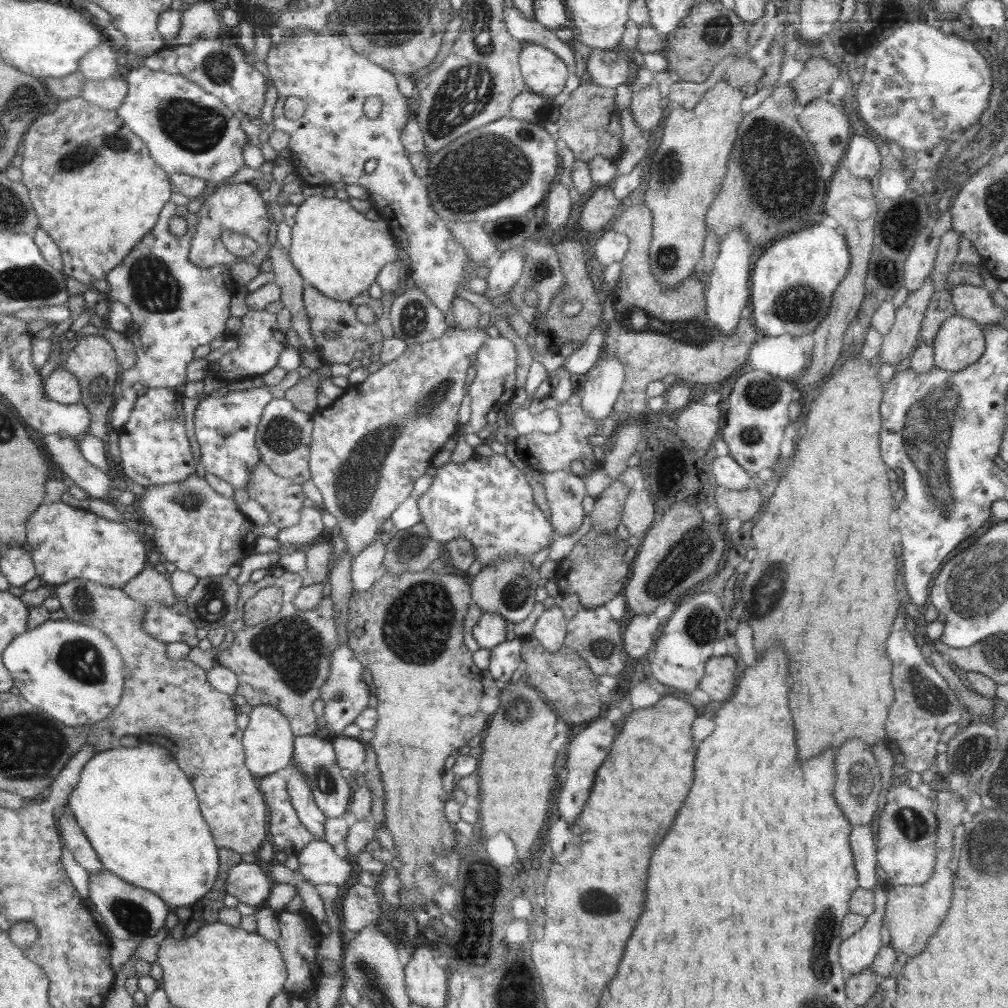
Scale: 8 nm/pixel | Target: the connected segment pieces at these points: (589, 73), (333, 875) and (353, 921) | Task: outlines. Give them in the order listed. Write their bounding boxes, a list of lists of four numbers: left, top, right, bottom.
[[586,49,629,88],[297,840,352,885],[339,892,380,933]]

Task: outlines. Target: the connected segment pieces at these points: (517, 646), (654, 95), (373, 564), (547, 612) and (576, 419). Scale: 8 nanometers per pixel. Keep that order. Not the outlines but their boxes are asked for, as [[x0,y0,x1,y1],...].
[[488,636,522,684],[629,82,665,135],[351,537,386,592],[532,606,567,652],[524,390,617,473]]

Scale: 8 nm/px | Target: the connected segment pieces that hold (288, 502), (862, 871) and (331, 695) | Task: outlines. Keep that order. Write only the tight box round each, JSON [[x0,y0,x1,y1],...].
[[245,460,305,529],[849,824,877,890],[320,644,370,737]]

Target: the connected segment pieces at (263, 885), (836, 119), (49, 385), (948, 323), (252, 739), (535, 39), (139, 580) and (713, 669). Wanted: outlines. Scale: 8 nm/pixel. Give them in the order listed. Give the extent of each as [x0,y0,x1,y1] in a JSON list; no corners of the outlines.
[[226,861,270,908],[798,97,852,166],[44,369,82,404],[933,314,985,372],[242,705,295,778],[503,2,576,66],[121,568,175,610],[698,656,736,700]]

